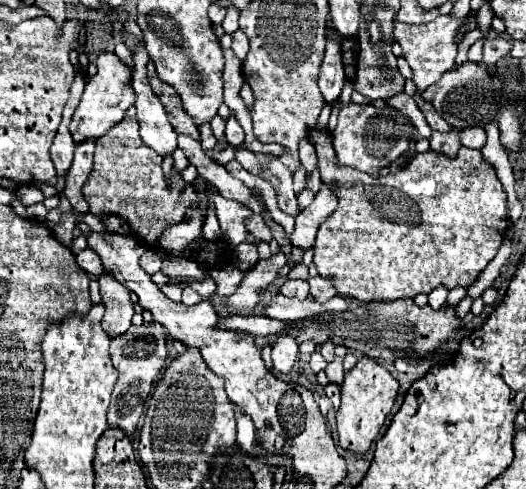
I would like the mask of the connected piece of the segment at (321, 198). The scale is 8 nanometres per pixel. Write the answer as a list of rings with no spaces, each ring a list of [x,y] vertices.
[[[322,183],[314,201],[304,211],[300,211],[296,217],[296,229],[292,233],[292,245],[302,247],[302,249],[312,247],[316,241],[318,227],[336,209],[336,205],[338,205],[336,185]]]

